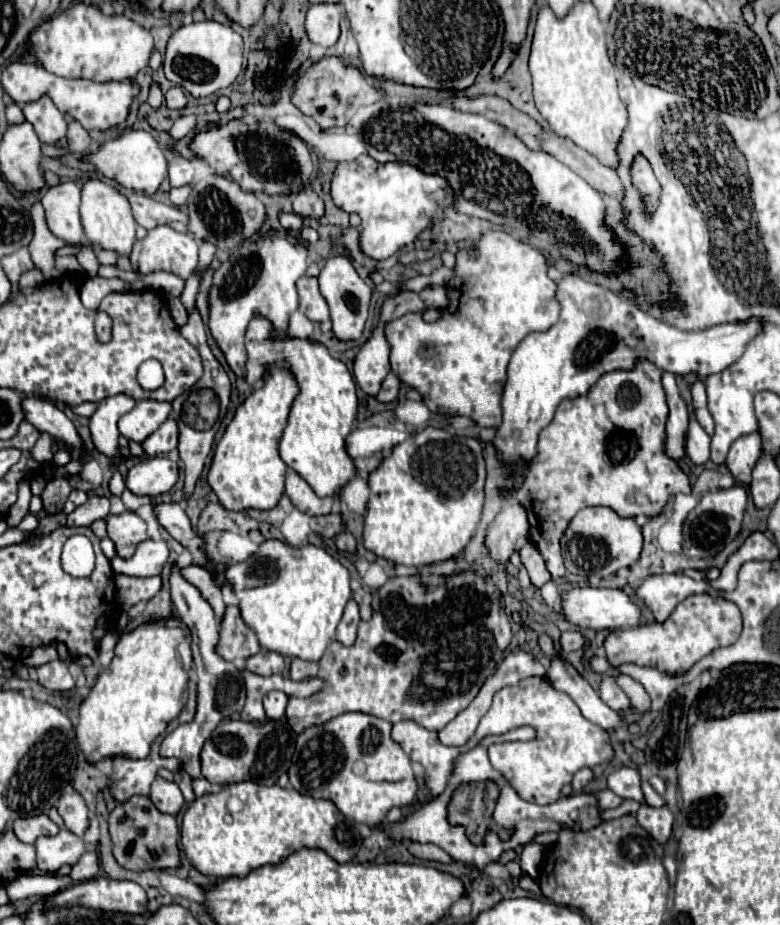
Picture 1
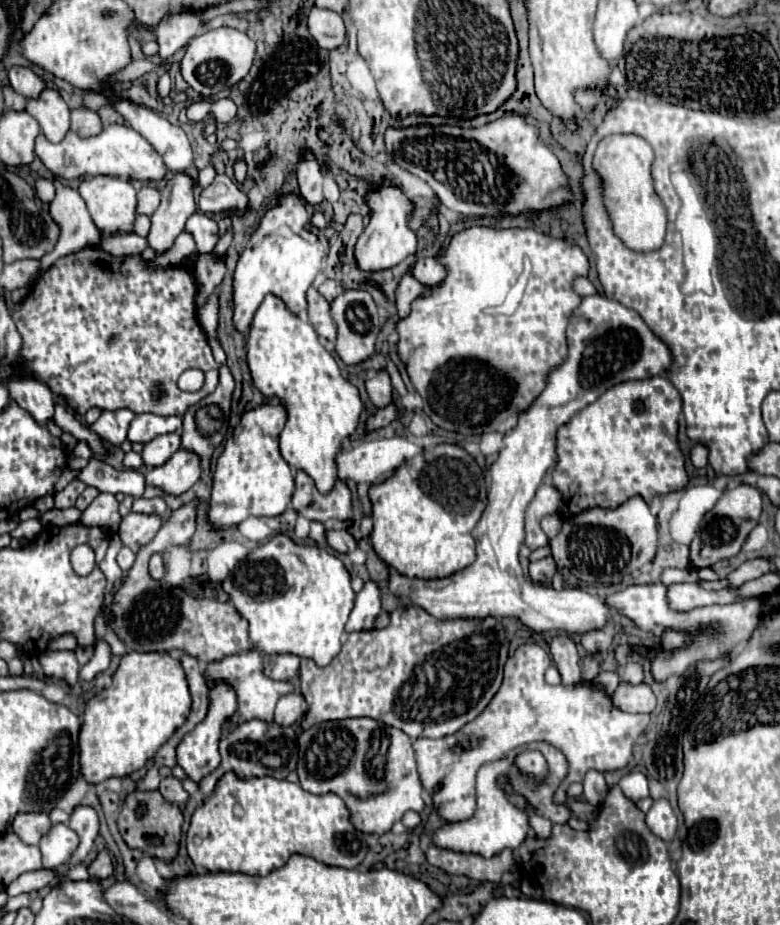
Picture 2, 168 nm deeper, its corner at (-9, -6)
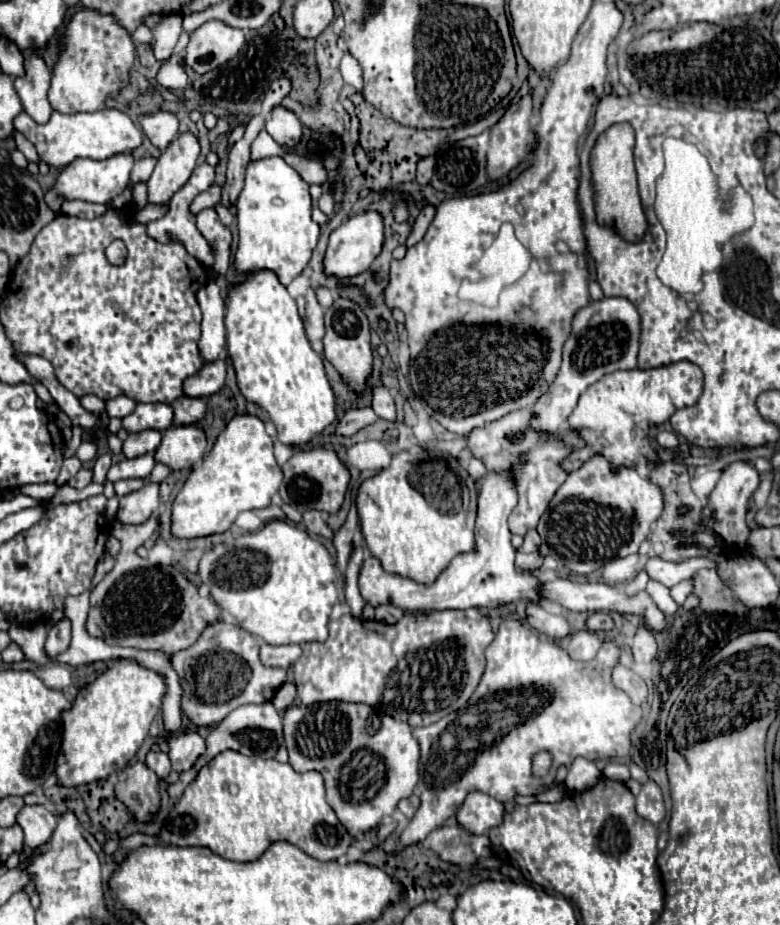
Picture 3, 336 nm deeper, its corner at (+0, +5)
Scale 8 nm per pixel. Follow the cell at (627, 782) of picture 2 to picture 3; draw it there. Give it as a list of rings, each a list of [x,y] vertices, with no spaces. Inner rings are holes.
[[[616,762],[606,764],[604,770],[602,770],[602,774],[606,778],[612,778],[612,780],[618,780],[618,782],[624,782],[624,784],[630,780],[630,770],[628,770],[626,764],[616,764]]]

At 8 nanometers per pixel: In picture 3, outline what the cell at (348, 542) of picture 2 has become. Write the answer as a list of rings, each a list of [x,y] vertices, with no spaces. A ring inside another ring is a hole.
[[[308,510],[308,512],[304,512],[304,514],[302,514],[302,522],[304,522],[308,534],[318,534],[318,536],[324,536],[324,538],[332,538],[332,534],[334,534],[334,532],[326,526],[324,516],[322,516],[322,512],[318,512],[318,510]]]

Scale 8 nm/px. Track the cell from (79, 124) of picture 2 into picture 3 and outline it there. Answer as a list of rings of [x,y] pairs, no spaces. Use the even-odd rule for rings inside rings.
[[[92,8],[76,10],[66,24],[58,60],[52,68],[48,90],[50,106],[62,114],[100,110],[110,96],[118,96],[118,92],[128,84],[134,60],[136,44],[130,32],[118,24],[116,16],[104,16],[92,12]]]

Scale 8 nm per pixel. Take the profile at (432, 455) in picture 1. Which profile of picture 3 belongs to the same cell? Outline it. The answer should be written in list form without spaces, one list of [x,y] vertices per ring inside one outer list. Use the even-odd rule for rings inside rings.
[[[400,452],[392,458],[388,468],[384,468],[374,478],[362,482],[356,506],[366,546],[370,554],[380,560],[382,568],[390,574],[416,580],[418,584],[432,584],[456,554],[474,550],[474,520],[476,520],[474,498],[476,498],[476,486],[470,480],[468,472],[464,470],[454,472],[444,458],[432,460],[426,456],[412,456],[408,452]]]

